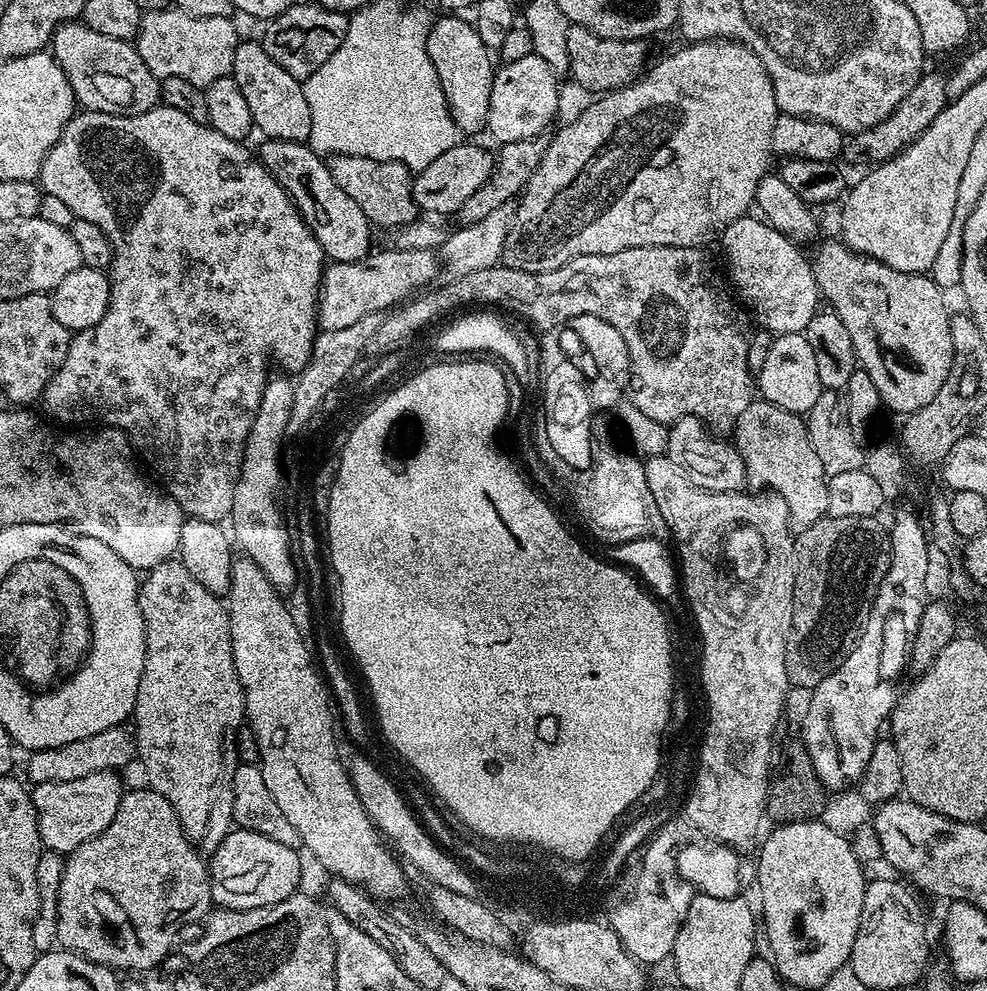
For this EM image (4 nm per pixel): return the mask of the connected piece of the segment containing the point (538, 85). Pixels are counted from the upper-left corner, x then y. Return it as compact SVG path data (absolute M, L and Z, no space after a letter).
M534 54L528 56L520 56L517 60L512 60L509 64L504 64L495 69L492 78L492 89L490 90L490 110L488 111L488 127L487 135L492 135L496 139L497 145L509 144L510 142L518 142L519 140L529 140L535 136L547 133L549 130L548 123L556 116L556 111L560 108L560 88L556 85L558 80L557 73L550 70L550 66L546 66L546 62L542 62L542 58L538 58Z

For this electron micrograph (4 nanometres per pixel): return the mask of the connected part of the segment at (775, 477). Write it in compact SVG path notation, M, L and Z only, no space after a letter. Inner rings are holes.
M763 398L753 399L746 410L738 418L734 429L734 447L744 459L744 471L749 477L752 476L760 484L773 488L779 499L788 510L788 527L793 533L805 532L814 522L818 522L823 516L828 515L828 475L824 472L821 460L810 446L810 434L805 417L799 412L782 410L782 406L774 406Z

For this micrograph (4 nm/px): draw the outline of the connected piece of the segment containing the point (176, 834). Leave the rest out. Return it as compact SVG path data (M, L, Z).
M141 786L133 792L125 791L114 820L65 859L56 905L56 942L63 951L73 952L103 968L129 968L132 971L129 973L147 974L163 962L173 947L176 931L188 919L199 921L209 915L213 907L210 868L184 833L172 803L162 794Z

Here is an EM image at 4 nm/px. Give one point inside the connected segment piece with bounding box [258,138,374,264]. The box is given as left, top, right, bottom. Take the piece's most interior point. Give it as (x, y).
(345, 233)

